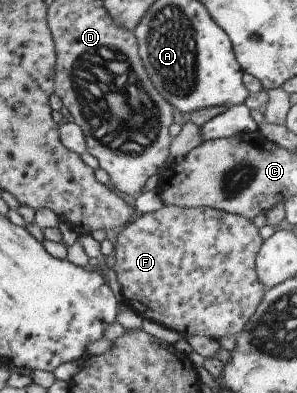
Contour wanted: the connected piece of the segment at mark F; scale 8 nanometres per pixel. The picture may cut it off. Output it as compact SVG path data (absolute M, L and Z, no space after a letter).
M163 204L158 210L140 214L134 221L126 224L124 230L117 236L115 246L113 246L114 264L112 269L116 274L120 287L119 291L126 302L126 306L130 307L137 315L140 315L142 319L157 322L161 326L174 330L174 332L178 332L186 338L198 335L218 340L222 336L235 336L243 329L243 326L247 324L247 320L252 316L267 290L259 281L255 271L255 256L262 241L258 235L258 229L246 217L233 215L212 207L182 208Z

